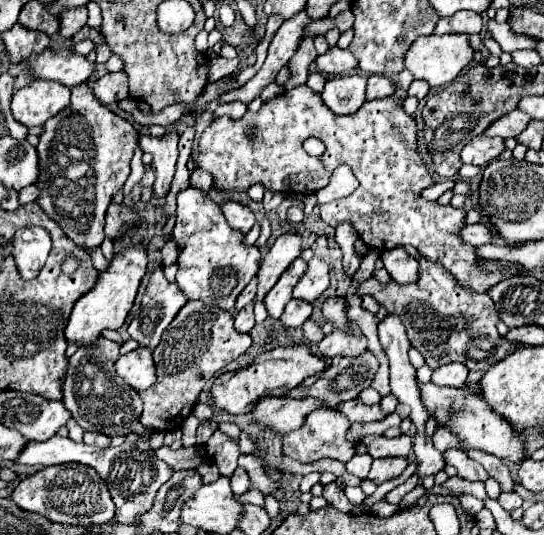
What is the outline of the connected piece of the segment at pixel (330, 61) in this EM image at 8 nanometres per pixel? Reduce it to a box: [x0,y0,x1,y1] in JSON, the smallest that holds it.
[316,46,358,76]

